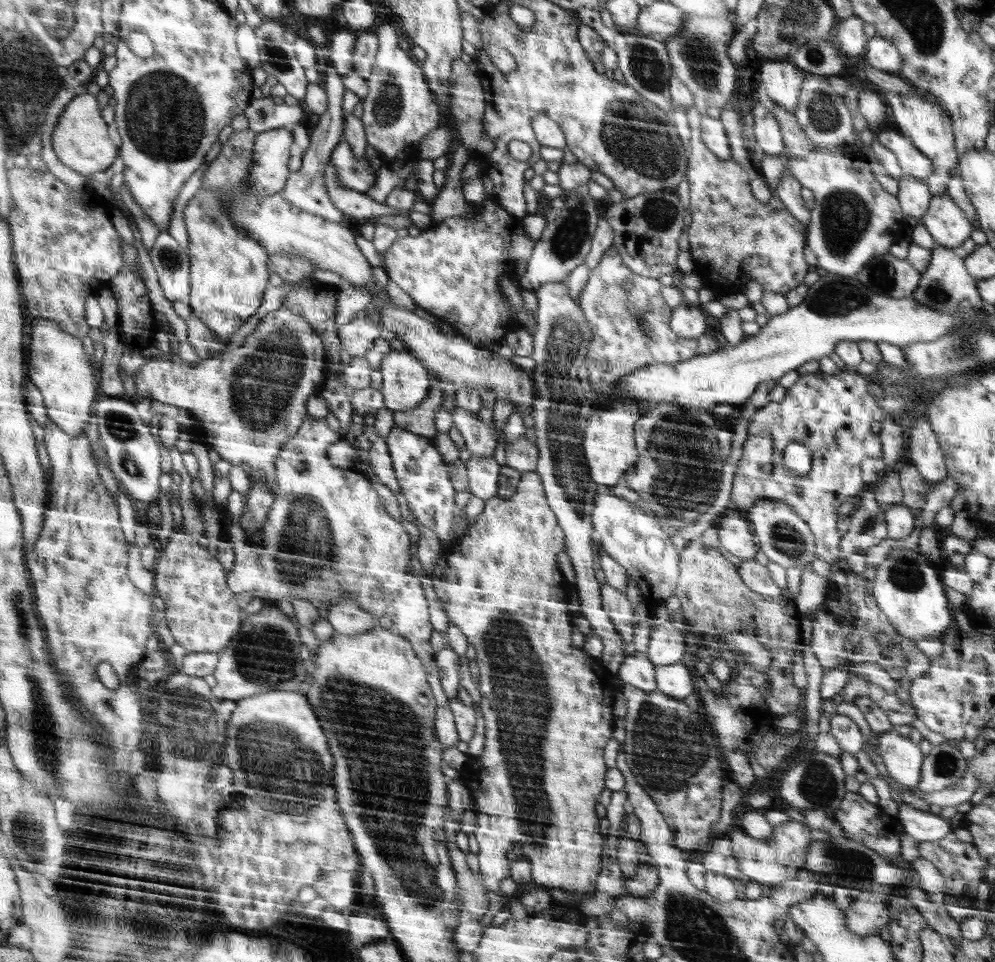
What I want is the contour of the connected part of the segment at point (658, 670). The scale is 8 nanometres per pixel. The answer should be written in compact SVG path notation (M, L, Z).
M682 661L664 666L655 666L655 681L657 691L670 695L676 699L686 699L694 692L692 672L686 668Z

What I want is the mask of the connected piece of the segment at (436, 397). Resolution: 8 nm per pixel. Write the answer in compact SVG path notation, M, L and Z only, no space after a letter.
M431 383L430 393L415 409L395 411L393 415L395 425L417 435L434 438L438 433L434 420L436 420L436 412L442 406L444 392L444 384Z

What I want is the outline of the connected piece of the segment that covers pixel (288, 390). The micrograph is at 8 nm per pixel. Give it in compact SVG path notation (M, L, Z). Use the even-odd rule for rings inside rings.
M280 308L264 316L255 332L248 334L241 346L224 352L219 358L204 359L198 364L190 364L179 355L172 360L154 359L148 361L133 377L142 398L152 397L189 411L196 420L195 431L199 433L199 440L206 444L209 451L215 448L232 465L241 466L247 476L254 470L263 470L267 474L268 486L252 484L247 494L244 516L240 519L243 535L245 532L251 534L261 530L267 521L267 514L276 496L276 460L284 444L295 436L307 418L308 397L320 394L322 390L328 373L326 354L326 343L315 327L303 316Z

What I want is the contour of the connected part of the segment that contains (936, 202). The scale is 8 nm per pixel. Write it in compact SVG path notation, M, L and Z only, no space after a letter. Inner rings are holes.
M947 194L932 198L930 209L921 218L936 245L956 250L974 231L974 224Z

